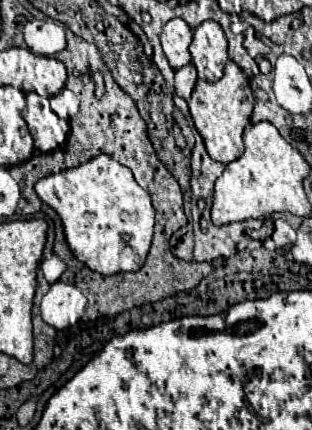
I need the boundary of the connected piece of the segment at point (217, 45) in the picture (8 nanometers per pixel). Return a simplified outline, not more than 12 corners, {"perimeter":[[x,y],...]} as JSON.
{"perimeter":[[203,21],[189,47],[199,79],[219,81],[227,37]]}

